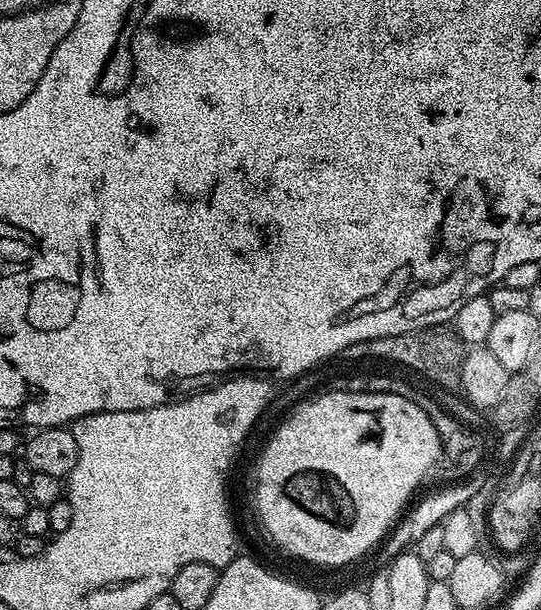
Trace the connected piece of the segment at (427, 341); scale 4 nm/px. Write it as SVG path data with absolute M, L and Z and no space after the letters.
M449 325L426 326L422 330L404 332L400 336L377 338L371 342L357 342L344 351L345 357L358 358L366 353L370 358L387 358L390 362L399 362L427 378L427 383L443 386L444 389L457 391L462 385L462 360L464 344Z

